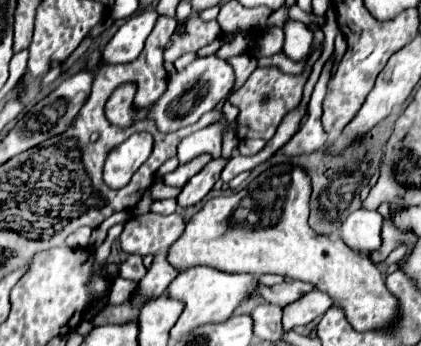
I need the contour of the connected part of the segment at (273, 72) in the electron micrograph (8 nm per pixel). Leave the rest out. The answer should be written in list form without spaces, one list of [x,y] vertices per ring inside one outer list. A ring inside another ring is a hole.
[[[322,43],[317,50],[313,52],[309,62],[307,62],[307,72],[301,76],[293,76],[285,74],[277,68],[257,68],[249,80],[245,82],[243,88],[235,90],[229,96],[229,102],[233,106],[239,108],[239,116],[237,116],[237,126],[239,126],[239,140],[247,140],[247,138],[263,138],[263,140],[271,140],[281,124],[281,120],[295,110],[301,104],[301,96],[303,96],[304,85],[312,71],[313,64],[320,56],[322,51]]]

